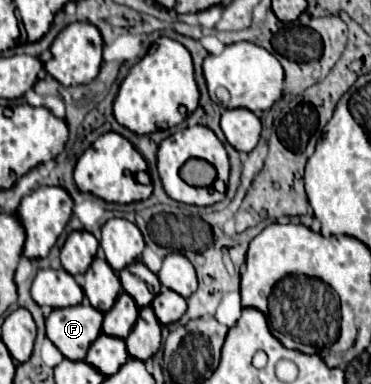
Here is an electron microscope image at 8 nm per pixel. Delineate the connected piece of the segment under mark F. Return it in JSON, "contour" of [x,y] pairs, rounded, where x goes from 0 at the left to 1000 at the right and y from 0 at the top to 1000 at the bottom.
{"contour":[[[237,786],[189,802],[146,802],[140,818],[124,828],[124,870],[183,938],[226,938],[243,896],[275,870],[275,828],[275,813],[248,802]]]}

